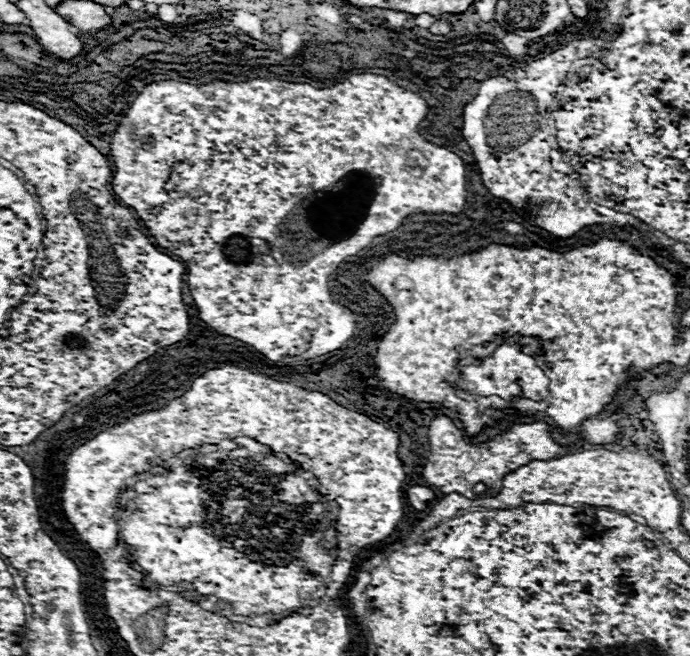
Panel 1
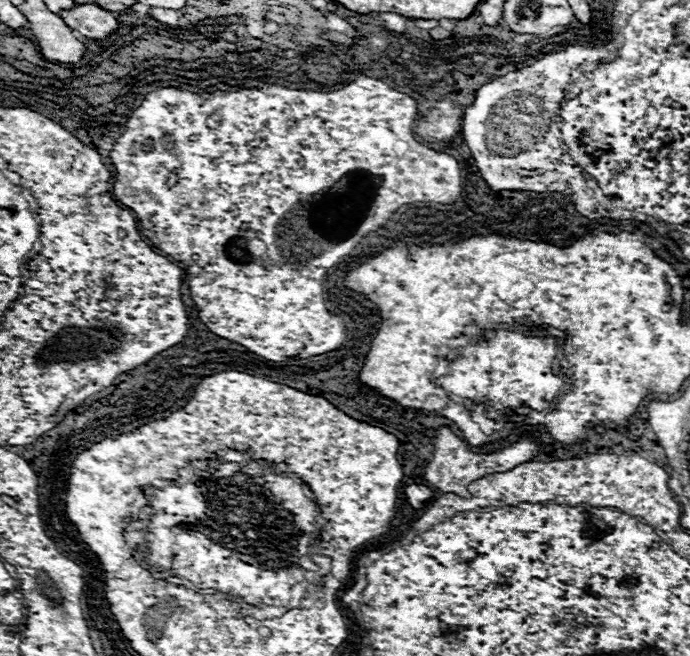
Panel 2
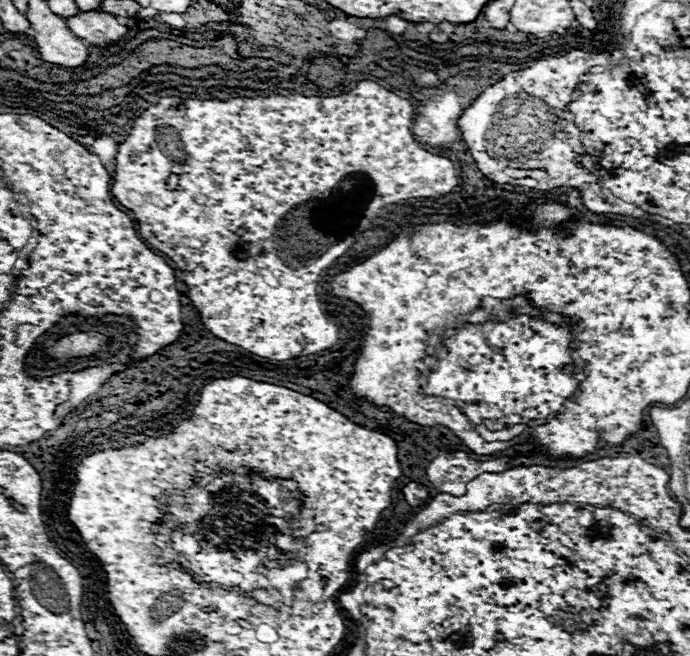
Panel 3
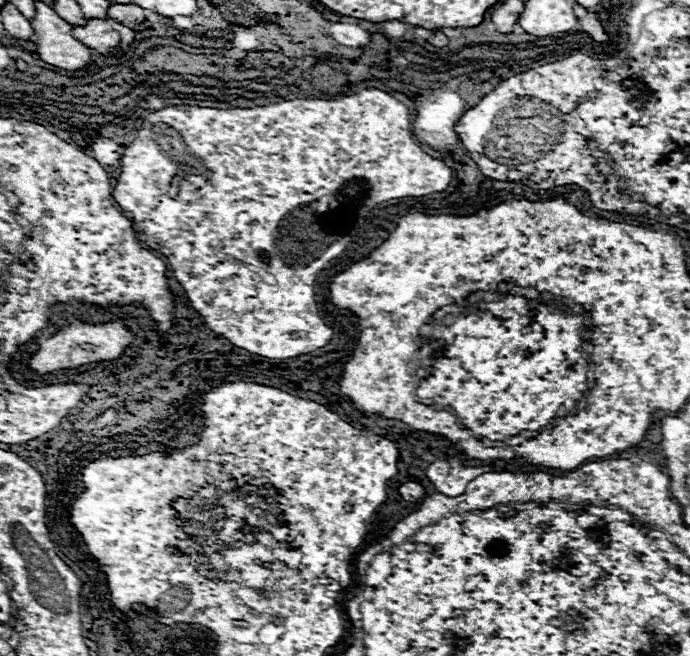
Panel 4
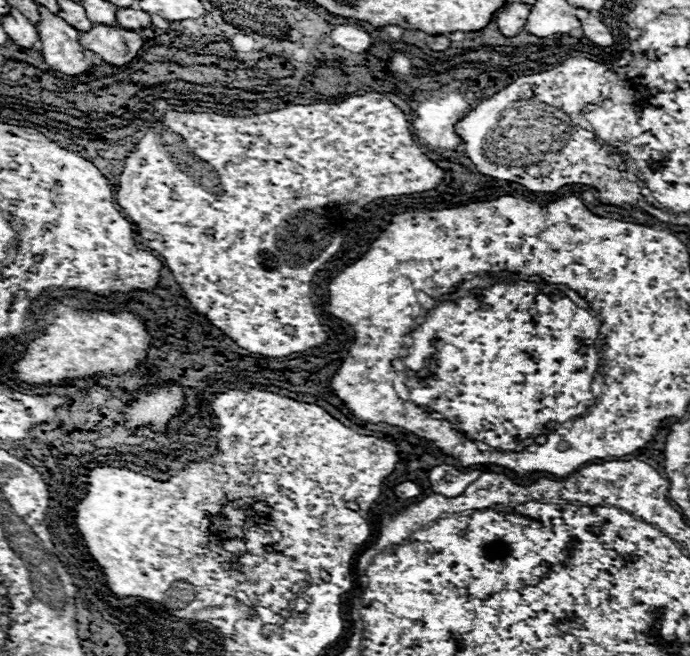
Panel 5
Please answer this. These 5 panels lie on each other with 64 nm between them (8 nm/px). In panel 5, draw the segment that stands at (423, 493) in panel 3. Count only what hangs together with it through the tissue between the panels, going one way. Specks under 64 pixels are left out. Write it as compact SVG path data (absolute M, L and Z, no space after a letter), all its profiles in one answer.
M402 482L402 484L394 486L394 494L398 498L416 498L416 496L420 496L420 486L414 482Z

